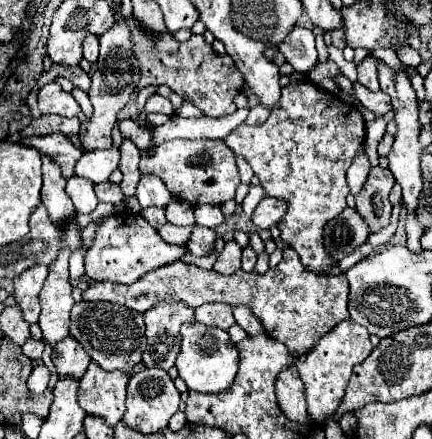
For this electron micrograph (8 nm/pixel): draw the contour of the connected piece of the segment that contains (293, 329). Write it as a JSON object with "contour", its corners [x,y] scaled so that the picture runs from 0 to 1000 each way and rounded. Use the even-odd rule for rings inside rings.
{"contour":[[[671,563],[657,572],[657,585],[644,599],[644,608],[625,613],[606,631],[593,626],[588,617],[583,622],[546,617],[546,626],[509,626],[500,617],[407,595],[338,622],[306,649],[269,649],[255,640],[218,645],[190,667],[190,681],[278,690],[319,713],[333,713],[343,699],[356,699],[356,690],[370,690],[375,681],[421,686],[440,704],[495,686],[528,690],[537,699],[574,695],[588,708],[588,718],[606,731],[616,759],[639,777],[657,781],[690,813],[713,804],[736,781],[736,772],[755,763],[764,749],[773,749],[782,736],[810,727],[801,631],[792,622],[769,631],[769,626],[727,626],[722,617],[708,617],[708,608],[699,608],[690,590],[690,576],[681,576],[681,567]]]}

